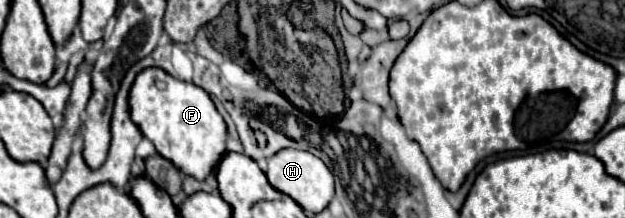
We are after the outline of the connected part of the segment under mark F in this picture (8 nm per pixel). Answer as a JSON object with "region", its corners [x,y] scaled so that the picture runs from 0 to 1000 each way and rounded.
{"region":[[[251,307],[232,317],[210,399],[206,482],[210,546],[222,573],[226,610],[251,674],[254,711],[280,748],[296,803],[318,830],[331,821],[363,702],[363,573],[338,445],[309,381],[286,372]]]}

